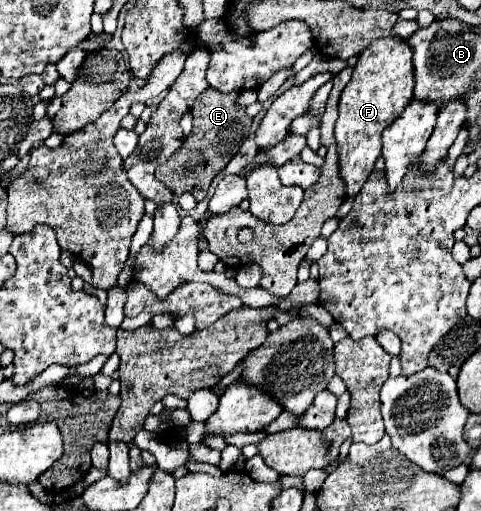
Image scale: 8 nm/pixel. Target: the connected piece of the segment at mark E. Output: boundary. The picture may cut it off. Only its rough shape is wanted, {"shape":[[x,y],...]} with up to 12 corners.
{"shape":[[237,93],[195,99],[193,131],[157,179],[203,201],[249,137]]}

